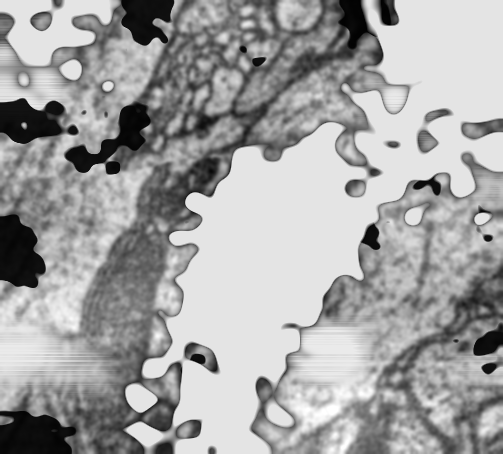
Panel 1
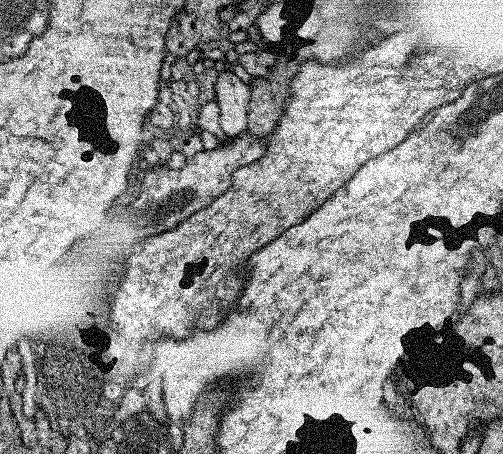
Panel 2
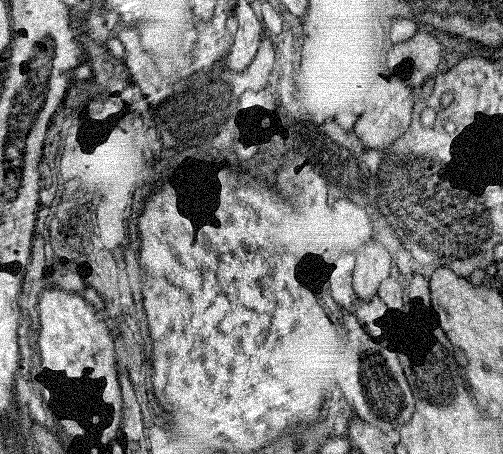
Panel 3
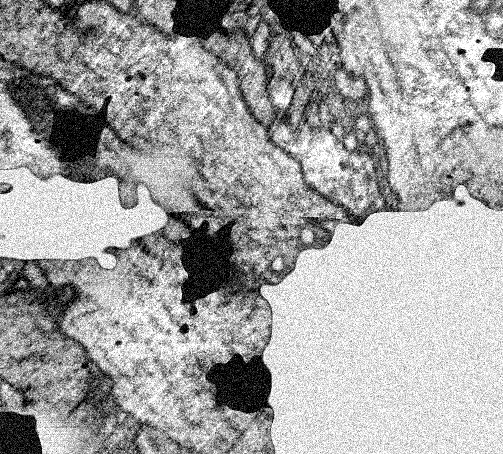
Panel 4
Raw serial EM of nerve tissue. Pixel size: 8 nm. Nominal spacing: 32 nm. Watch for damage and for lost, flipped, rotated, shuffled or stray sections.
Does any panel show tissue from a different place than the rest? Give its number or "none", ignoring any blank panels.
3

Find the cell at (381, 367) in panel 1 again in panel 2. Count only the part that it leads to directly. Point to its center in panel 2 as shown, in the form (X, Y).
(361, 274)

